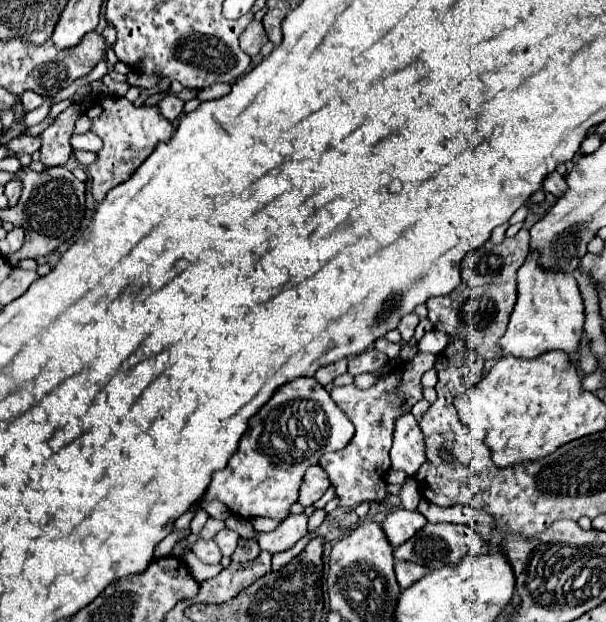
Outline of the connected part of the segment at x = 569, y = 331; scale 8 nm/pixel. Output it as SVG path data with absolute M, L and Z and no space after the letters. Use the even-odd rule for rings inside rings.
M531 253L517 271L517 303L505 335L499 339L501 355L519 359L535 359L547 351L563 351L573 363L579 361L579 347L583 341L583 299L577 281L571 273L545 271L537 263L537 253Z

